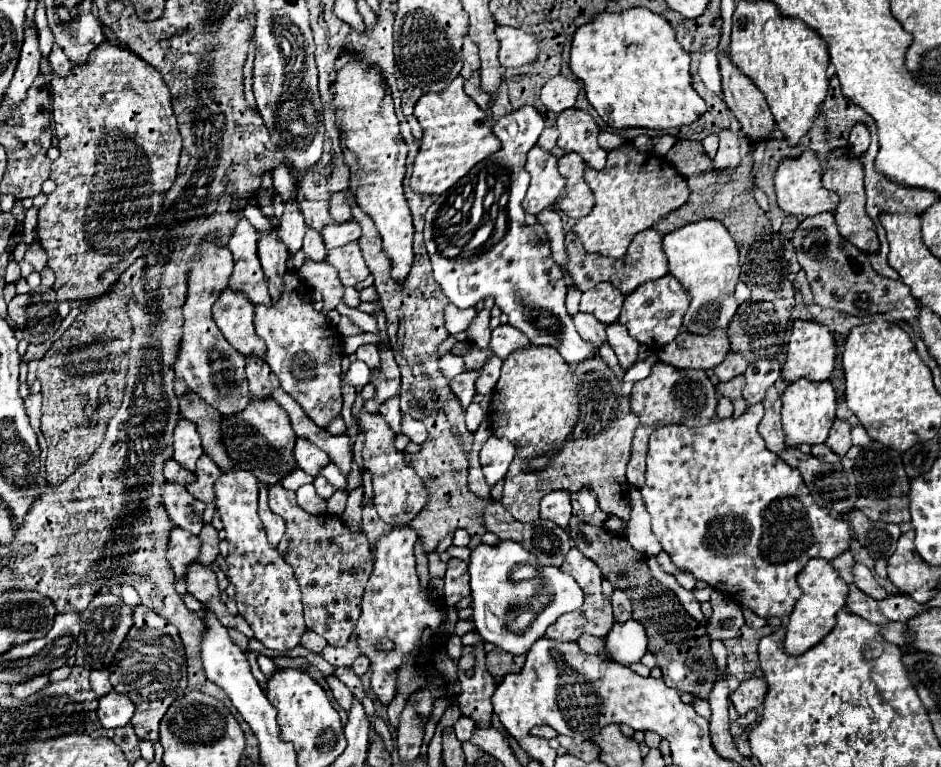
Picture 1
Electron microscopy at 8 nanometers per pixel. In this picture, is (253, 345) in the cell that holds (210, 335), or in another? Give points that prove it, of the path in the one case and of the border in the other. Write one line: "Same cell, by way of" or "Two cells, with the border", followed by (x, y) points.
Two cells, with the border (229, 289), (225, 289), (216, 298), (216, 303), (212, 308), (213, 319), (216, 321), (217, 327), (222, 331), (224, 338), (240, 354), (246, 357)

